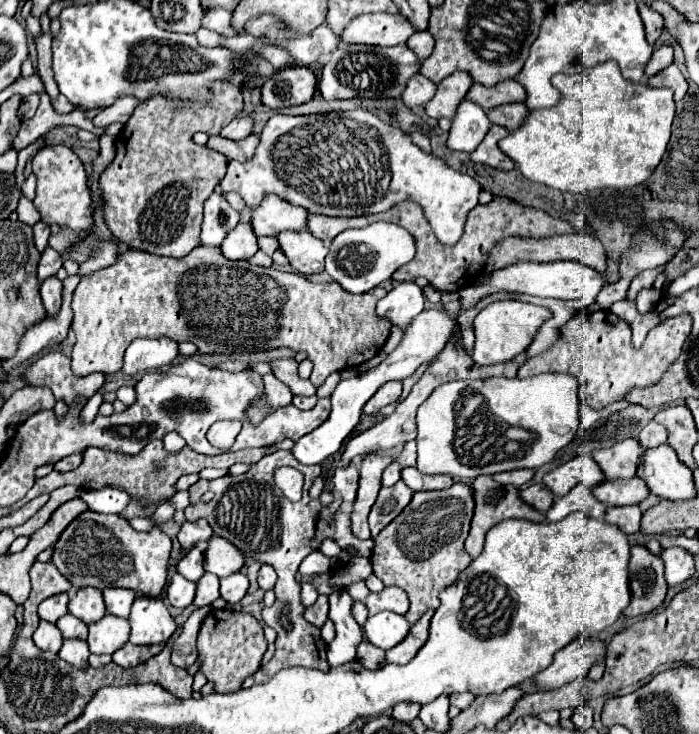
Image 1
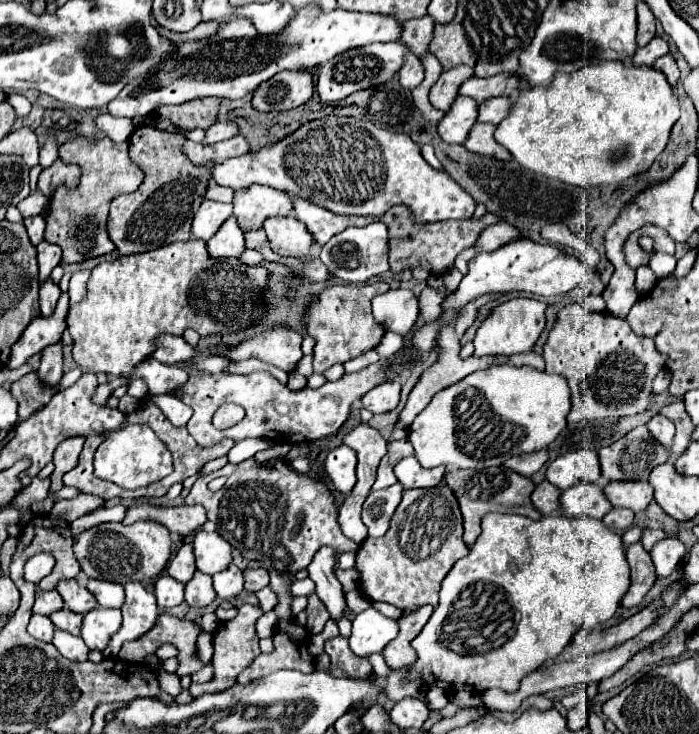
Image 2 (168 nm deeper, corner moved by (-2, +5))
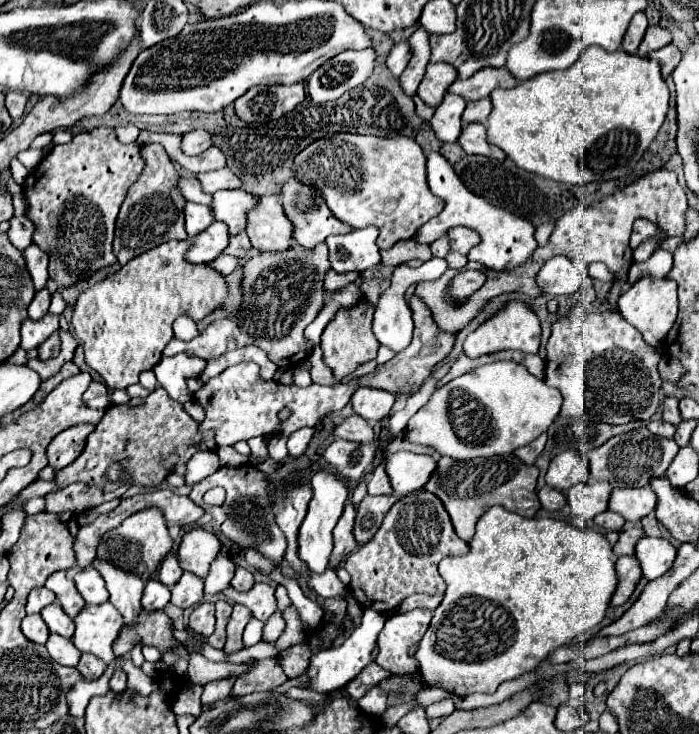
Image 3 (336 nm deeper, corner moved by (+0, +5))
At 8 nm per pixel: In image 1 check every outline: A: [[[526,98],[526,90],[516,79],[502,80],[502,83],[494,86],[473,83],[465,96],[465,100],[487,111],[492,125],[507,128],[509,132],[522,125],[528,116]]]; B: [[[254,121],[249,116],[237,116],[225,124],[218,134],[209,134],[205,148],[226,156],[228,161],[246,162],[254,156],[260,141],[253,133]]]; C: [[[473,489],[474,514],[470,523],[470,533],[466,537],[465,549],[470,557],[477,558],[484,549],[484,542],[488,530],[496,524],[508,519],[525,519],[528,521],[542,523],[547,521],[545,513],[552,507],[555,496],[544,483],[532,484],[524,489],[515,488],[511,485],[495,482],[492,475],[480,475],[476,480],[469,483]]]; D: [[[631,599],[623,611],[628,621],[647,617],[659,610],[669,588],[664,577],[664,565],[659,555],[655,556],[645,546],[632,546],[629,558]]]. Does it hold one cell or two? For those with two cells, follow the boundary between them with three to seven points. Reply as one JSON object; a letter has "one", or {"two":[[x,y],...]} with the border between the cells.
{"A":{"two":[[524,102],[502,103],[487,111]]},"B":{"two":[[252,133],[250,132],[244,138],[237,140],[217,134]]},"C":{"two":[[519,489],[519,496],[524,501],[544,513]]},"D":"one"}

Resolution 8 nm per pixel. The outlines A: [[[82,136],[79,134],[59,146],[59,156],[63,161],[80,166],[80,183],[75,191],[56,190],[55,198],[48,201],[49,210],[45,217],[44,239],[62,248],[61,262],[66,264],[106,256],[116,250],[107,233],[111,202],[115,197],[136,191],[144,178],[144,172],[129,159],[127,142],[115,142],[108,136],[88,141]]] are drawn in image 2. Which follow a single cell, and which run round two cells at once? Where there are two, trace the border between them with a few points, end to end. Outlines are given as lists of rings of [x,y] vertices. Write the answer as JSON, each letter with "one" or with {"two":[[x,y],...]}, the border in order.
{"A":"one"}

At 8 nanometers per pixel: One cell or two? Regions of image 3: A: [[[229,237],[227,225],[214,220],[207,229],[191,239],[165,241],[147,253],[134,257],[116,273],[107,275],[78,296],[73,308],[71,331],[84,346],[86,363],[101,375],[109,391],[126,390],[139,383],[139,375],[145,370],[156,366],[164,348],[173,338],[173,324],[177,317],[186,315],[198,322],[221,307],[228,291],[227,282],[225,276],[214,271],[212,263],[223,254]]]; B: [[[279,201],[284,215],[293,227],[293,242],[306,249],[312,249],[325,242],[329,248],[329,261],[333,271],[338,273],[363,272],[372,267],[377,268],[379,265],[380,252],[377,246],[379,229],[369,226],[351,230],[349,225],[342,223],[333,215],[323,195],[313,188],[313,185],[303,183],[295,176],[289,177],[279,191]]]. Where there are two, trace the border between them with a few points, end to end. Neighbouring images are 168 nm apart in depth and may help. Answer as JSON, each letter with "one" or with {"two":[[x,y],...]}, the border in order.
{"A":{"two":[[190,239],[190,244],[184,253],[184,259],[190,263],[208,263],[211,265]]},"B":{"two":[[350,231],[330,234],[325,241]]}}

